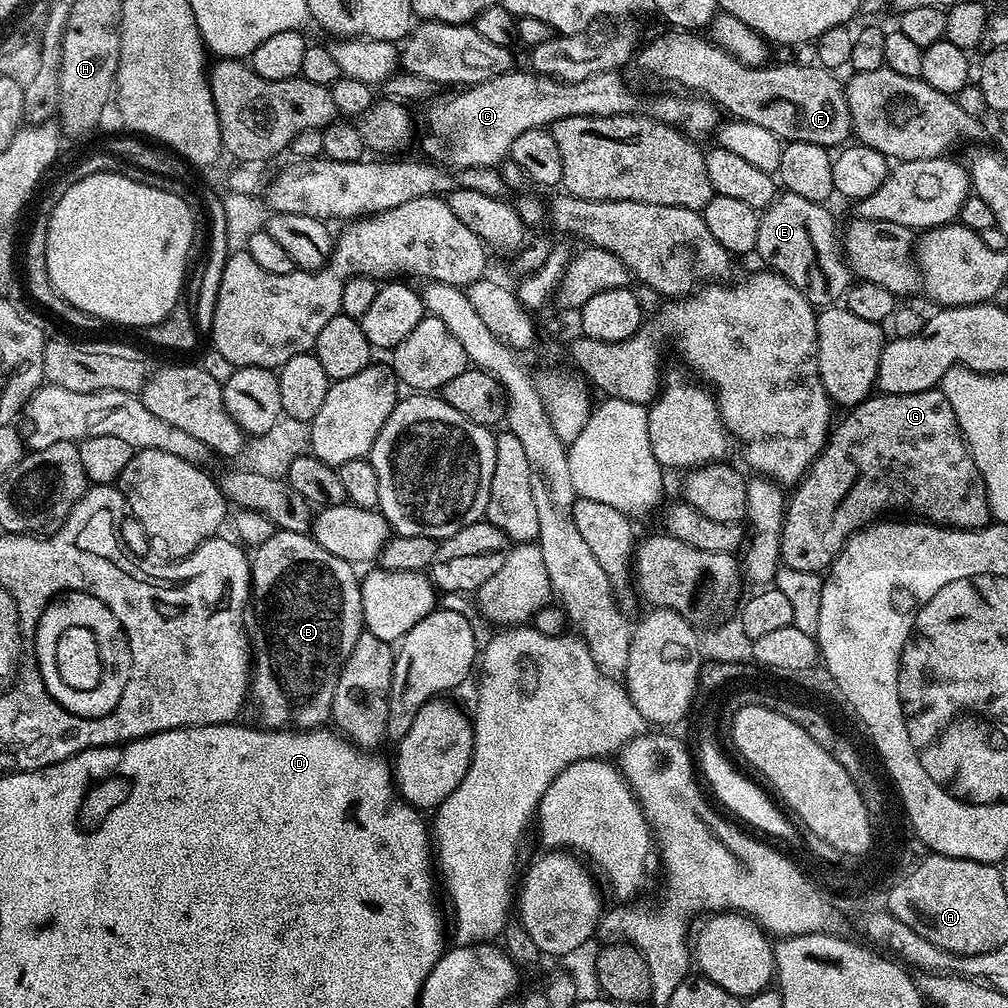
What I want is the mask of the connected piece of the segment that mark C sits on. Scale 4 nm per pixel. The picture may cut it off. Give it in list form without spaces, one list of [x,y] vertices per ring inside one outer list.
[[[511,70],[506,73],[502,73],[500,76],[496,76],[494,79],[481,84],[473,84],[465,87],[463,90],[448,90],[443,94],[437,95],[435,99],[427,105],[428,108],[428,128],[432,131],[432,136],[436,140],[441,140],[444,143],[444,148],[448,151],[448,156],[454,162],[456,168],[481,168],[483,166],[496,166],[501,162],[499,160],[507,161],[509,159],[512,147],[514,146],[514,138],[518,138],[518,134],[526,134],[526,130],[531,128],[548,128],[551,125],[558,123],[562,118],[568,118],[570,116],[626,116],[637,111],[636,108],[636,96],[628,89],[626,81],[620,77],[619,71],[600,72],[594,74],[590,78],[582,78],[578,82],[565,82],[557,80],[551,76],[542,76],[535,71],[527,70],[528,72],[518,72],[518,70]]]

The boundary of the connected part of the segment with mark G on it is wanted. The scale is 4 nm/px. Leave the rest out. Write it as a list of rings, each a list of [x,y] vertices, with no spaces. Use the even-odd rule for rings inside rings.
[[[943,391],[915,392],[914,394],[873,394],[861,404],[855,405],[852,412],[844,421],[837,423],[831,429],[828,443],[818,454],[818,458],[808,467],[808,473],[801,478],[800,483],[791,489],[784,509],[784,525],[780,535],[780,563],[790,570],[810,570],[823,573],[831,568],[836,560],[836,555],[842,550],[842,546],[848,539],[863,528],[864,525],[879,521],[885,514],[904,514],[900,512],[913,512],[913,517],[924,522],[935,522],[954,528],[983,528],[989,523],[988,491],[986,482],[974,462],[974,458],[968,449],[968,443],[964,441],[962,430],[958,426],[958,418],[950,406],[950,402],[944,397]]]

